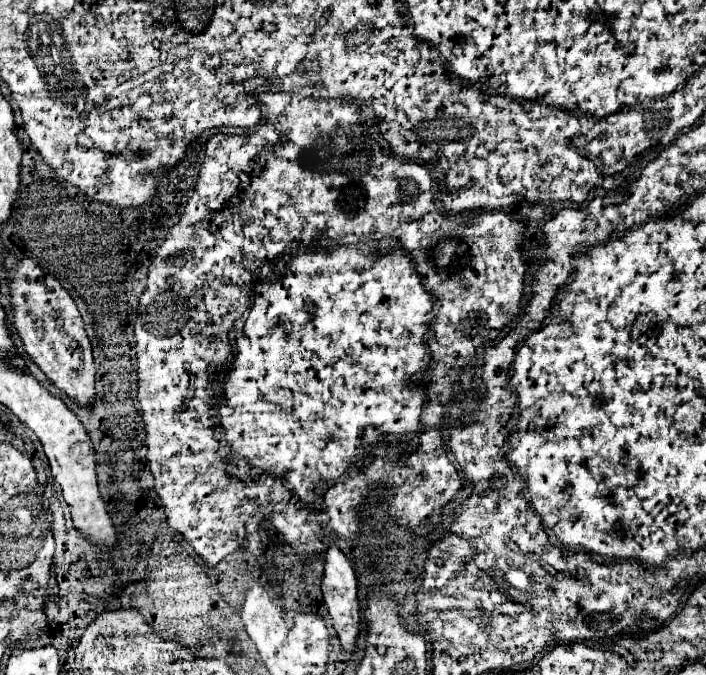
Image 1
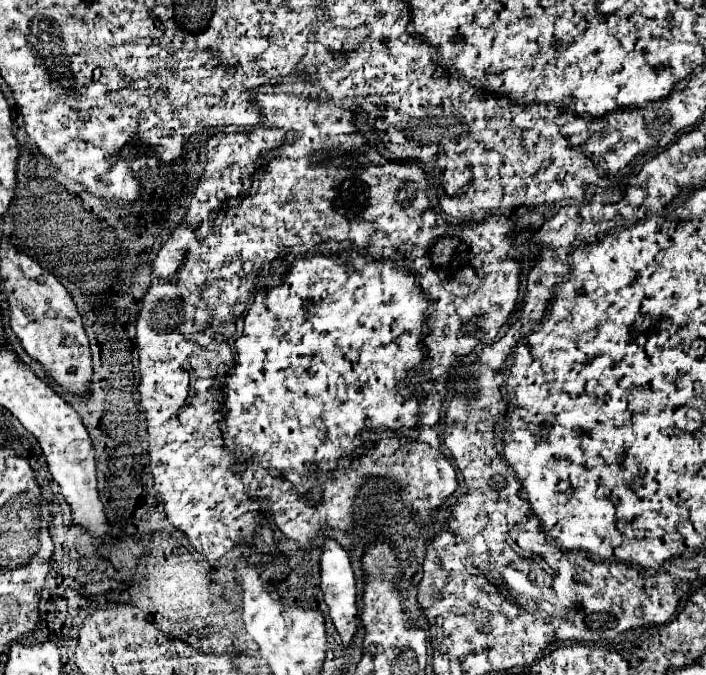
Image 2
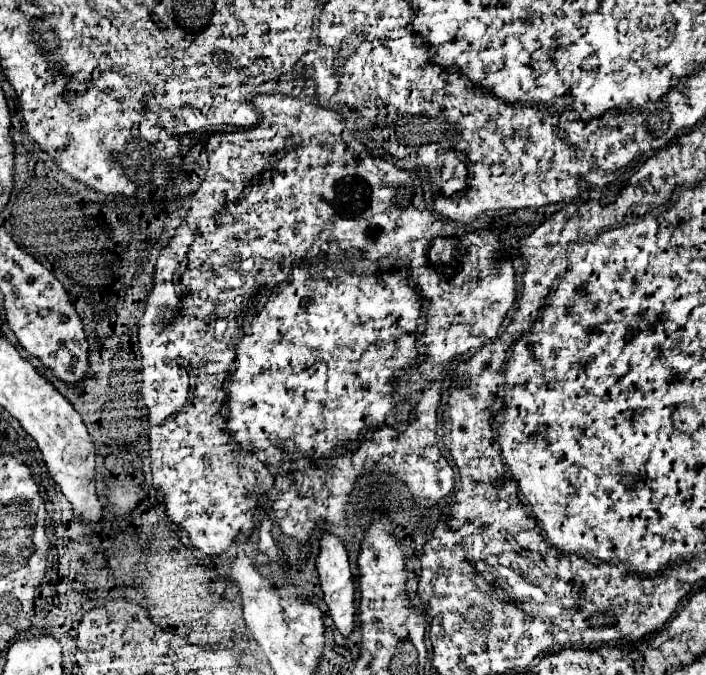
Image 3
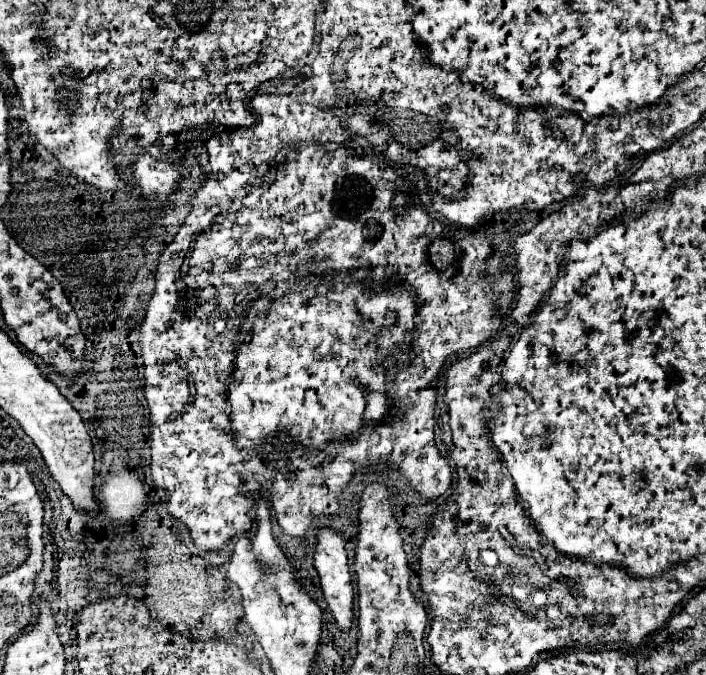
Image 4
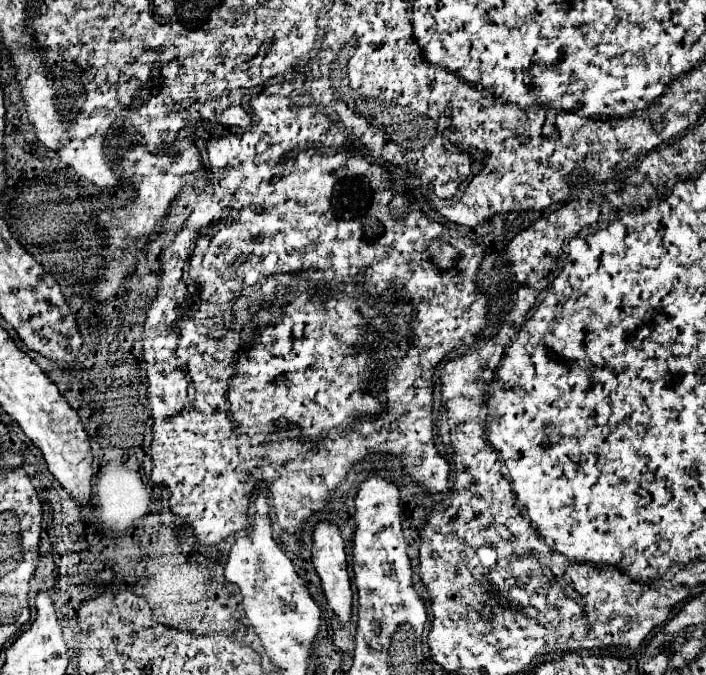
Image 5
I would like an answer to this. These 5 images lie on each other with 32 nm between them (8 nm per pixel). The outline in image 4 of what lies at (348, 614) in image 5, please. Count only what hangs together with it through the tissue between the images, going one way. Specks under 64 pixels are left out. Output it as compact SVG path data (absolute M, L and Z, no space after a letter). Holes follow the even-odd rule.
M322 528L318 532L314 566L320 576L320 586L322 586L326 604L328 604L330 612L334 614L336 626L340 626L342 632L348 632L352 628L352 618L354 618L354 588L352 588L352 576L350 576L350 568L348 568L348 556L344 550L344 540L338 532L334 532L330 528Z

